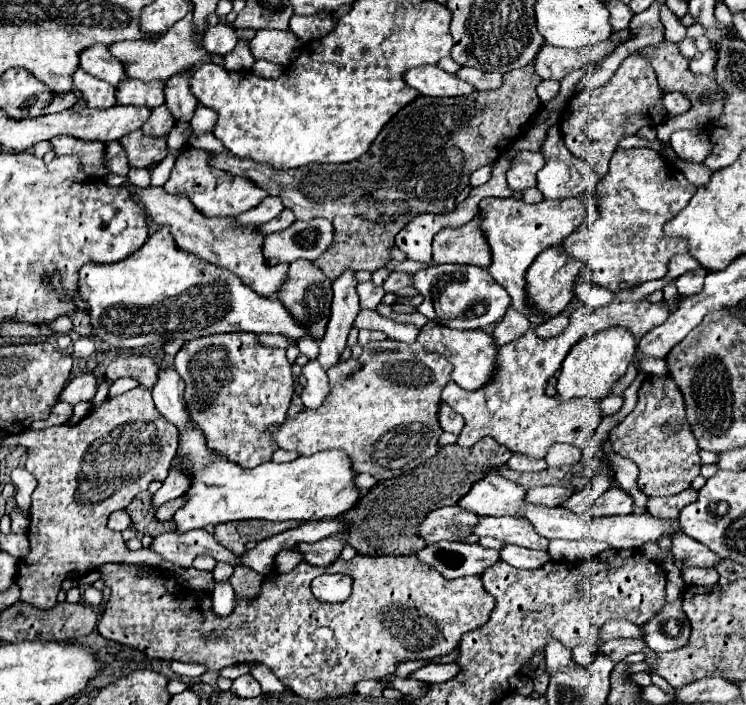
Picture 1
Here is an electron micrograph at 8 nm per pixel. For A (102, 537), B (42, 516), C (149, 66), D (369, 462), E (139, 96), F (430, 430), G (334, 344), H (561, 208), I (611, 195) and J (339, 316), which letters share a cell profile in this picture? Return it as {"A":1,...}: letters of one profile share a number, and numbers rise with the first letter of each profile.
{"A":1,"B":1,"C":2,"D":3,"E":4,"F":3,"G":5,"H":6,"I":7,"J":5}

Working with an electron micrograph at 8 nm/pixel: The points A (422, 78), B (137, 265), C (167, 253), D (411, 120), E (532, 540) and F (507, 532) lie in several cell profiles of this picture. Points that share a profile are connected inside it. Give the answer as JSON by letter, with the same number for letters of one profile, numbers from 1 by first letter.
{"A":1,"B":2,"C":2,"D":3,"E":4,"F":4}

